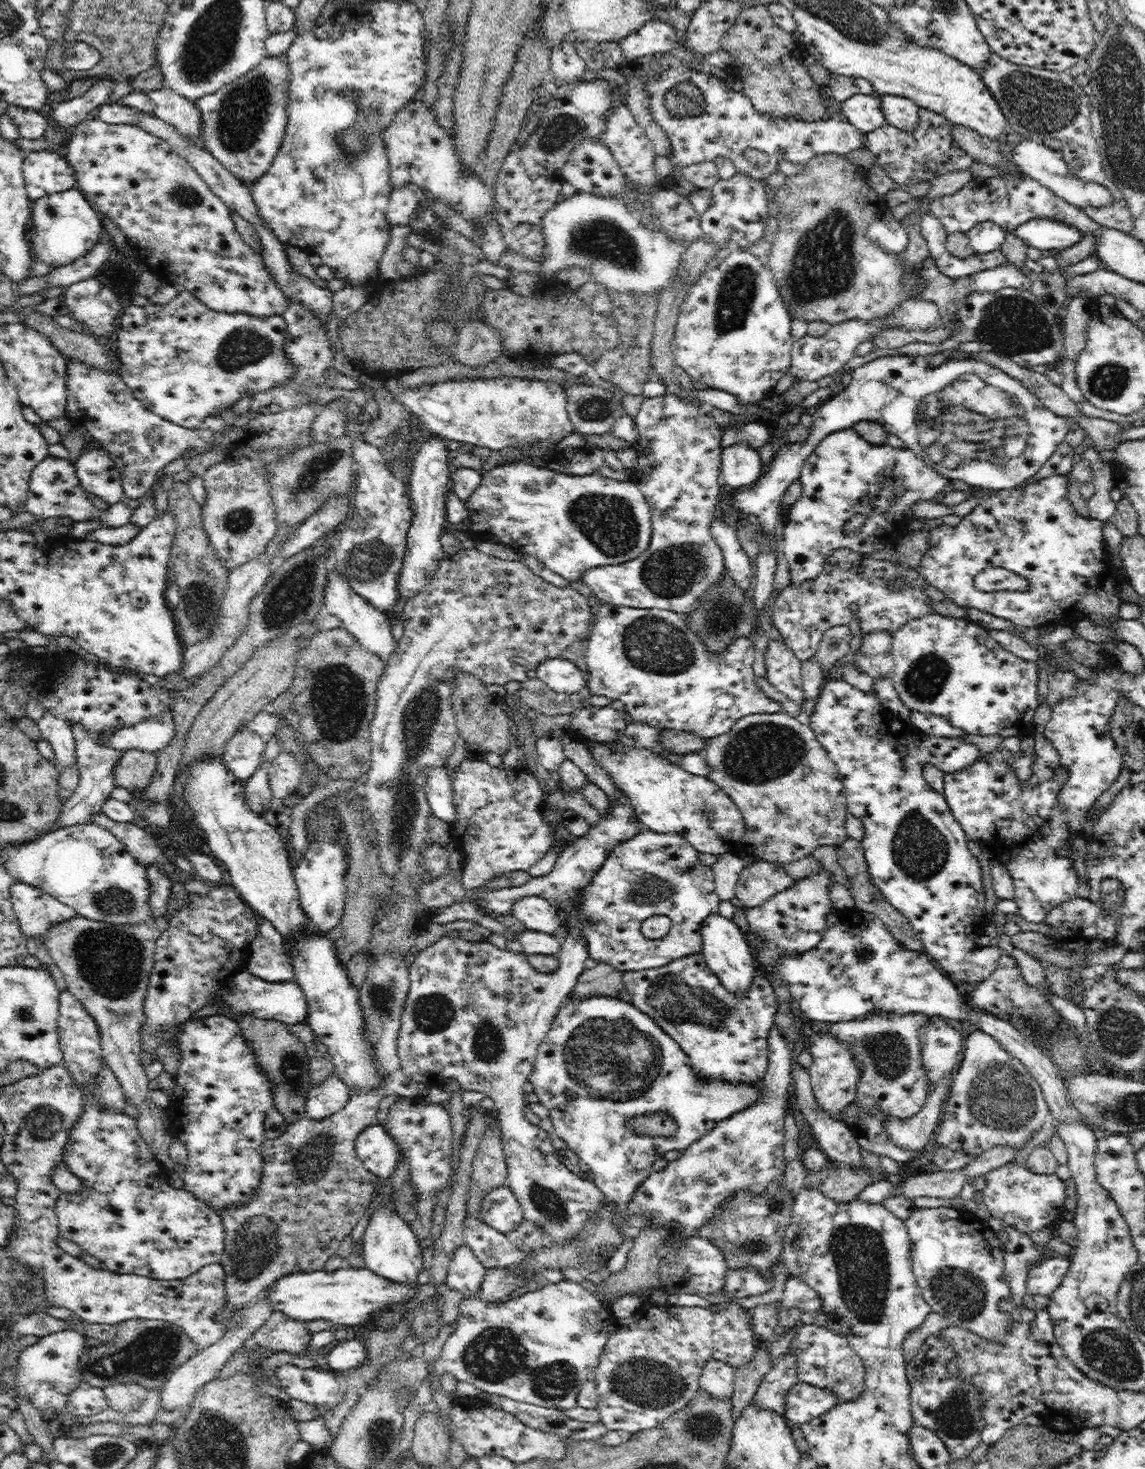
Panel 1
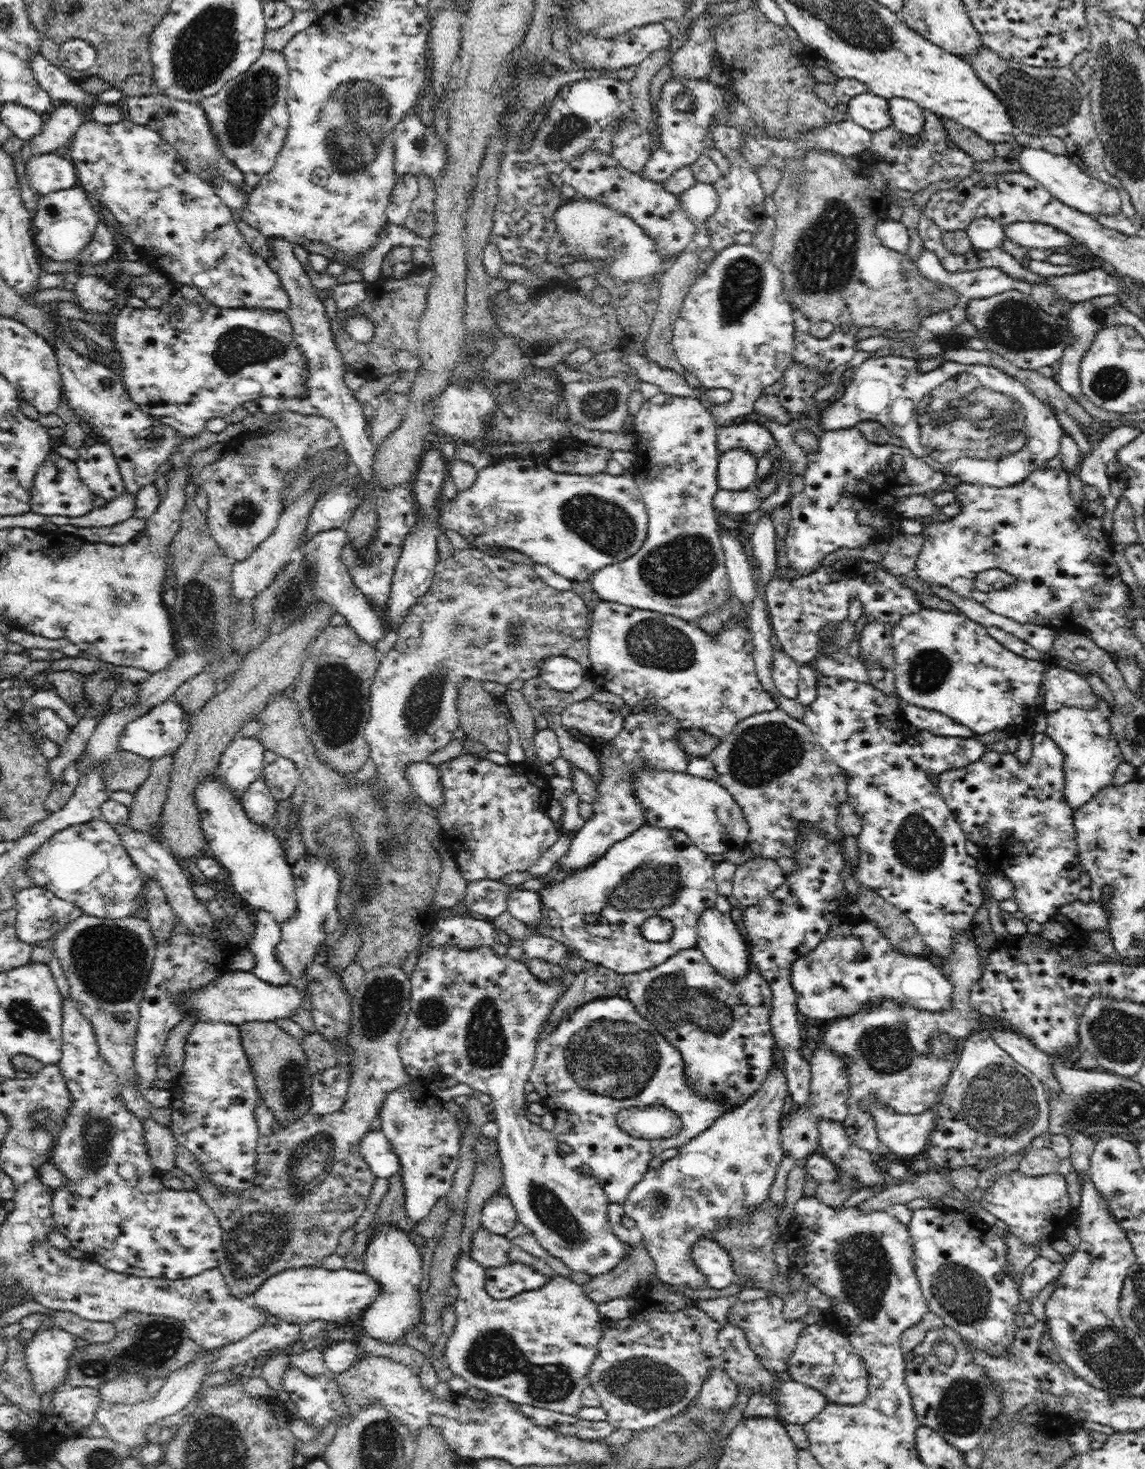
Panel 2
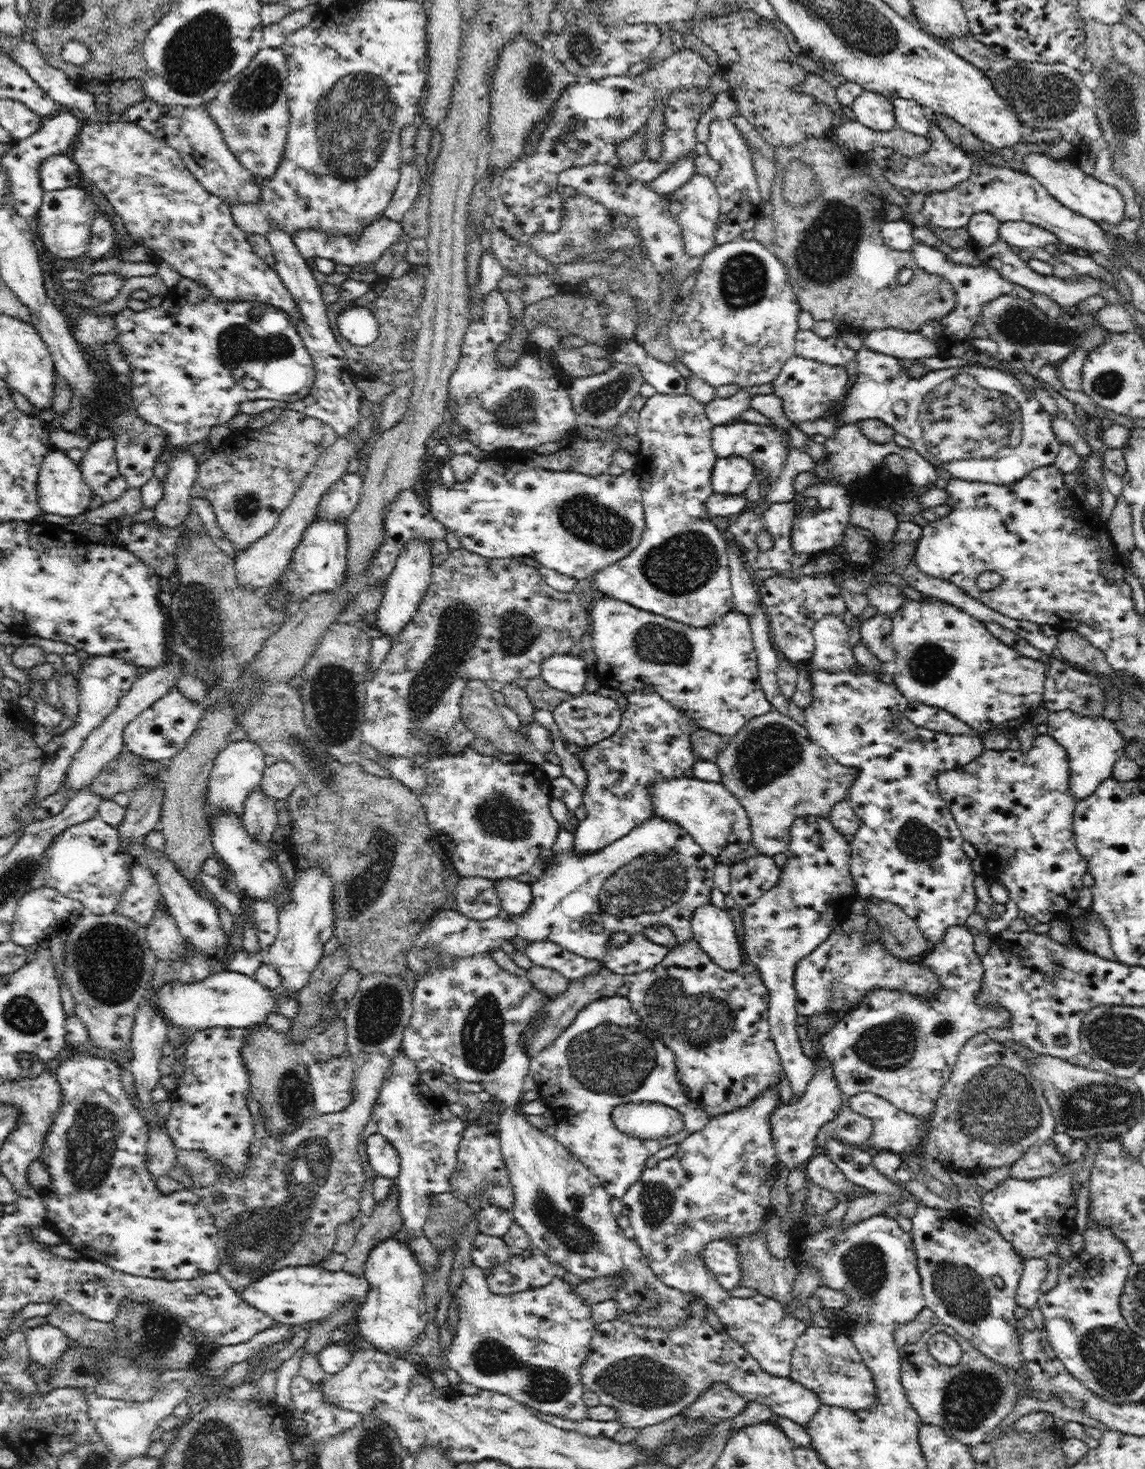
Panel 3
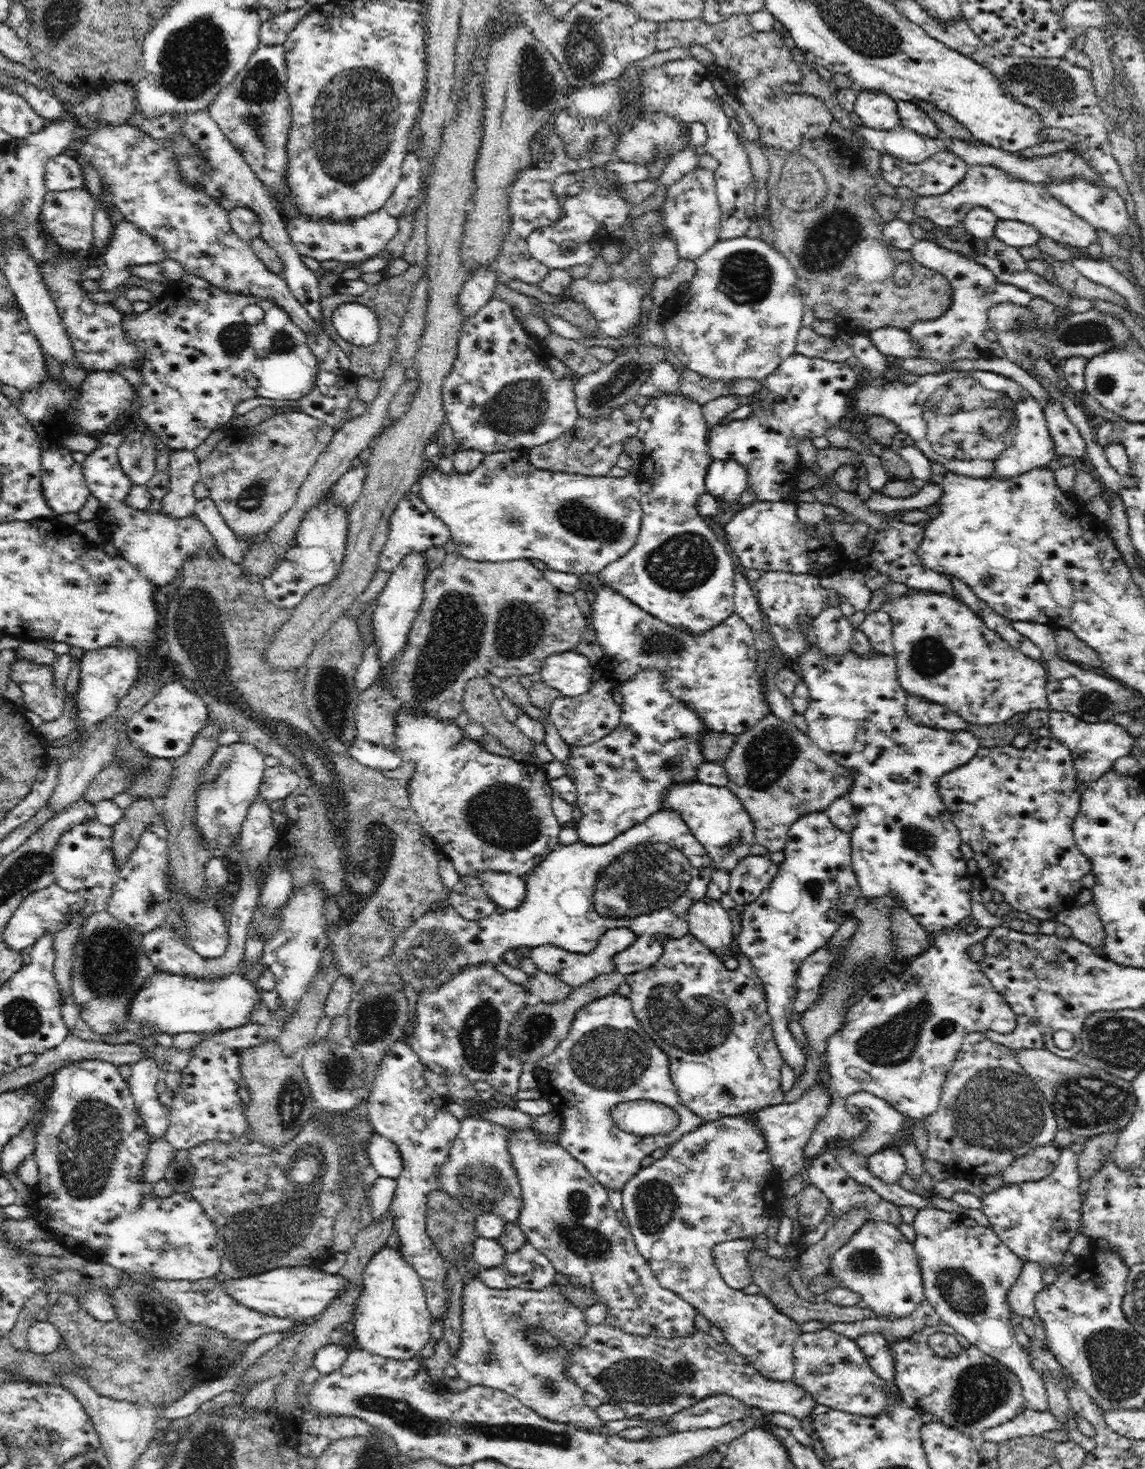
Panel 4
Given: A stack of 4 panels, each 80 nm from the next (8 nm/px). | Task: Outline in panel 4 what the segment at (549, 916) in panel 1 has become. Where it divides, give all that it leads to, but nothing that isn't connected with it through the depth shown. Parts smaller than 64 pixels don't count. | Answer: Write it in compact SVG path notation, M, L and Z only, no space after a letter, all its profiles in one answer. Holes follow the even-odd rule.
M487 871L477 873L482 889L490 895L490 899L505 910L514 910L526 898L526 882L524 877L510 873Z

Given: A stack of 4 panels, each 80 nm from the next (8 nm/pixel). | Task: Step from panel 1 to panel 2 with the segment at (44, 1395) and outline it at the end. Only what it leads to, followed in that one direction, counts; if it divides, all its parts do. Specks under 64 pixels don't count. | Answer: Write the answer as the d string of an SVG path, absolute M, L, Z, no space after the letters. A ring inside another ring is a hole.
M42 1328L32 1333L31 1341L25 1346L26 1350L26 1369L31 1374L32 1386L34 1390L44 1396L48 1392L55 1392L63 1387L62 1380L66 1378L69 1368L69 1359L74 1350L77 1349L75 1335L66 1332L61 1328Z

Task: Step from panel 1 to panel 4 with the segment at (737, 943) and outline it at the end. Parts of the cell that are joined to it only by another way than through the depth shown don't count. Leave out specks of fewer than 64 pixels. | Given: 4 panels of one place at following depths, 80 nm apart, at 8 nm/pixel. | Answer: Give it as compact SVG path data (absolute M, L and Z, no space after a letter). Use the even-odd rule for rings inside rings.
M704 896L702 900L694 902L686 912L689 932L701 940L710 950L725 954L723 963L726 968L734 970L739 964L733 951L737 951L731 918L728 911L714 901Z

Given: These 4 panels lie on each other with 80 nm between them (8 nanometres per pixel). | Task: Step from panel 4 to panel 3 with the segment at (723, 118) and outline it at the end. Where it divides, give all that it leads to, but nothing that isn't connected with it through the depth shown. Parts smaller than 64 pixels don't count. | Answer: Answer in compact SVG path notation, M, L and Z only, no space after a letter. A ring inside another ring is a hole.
M685 48L684 50L672 52L671 55L667 59L663 59L660 64L652 69L647 69L642 74L638 76L632 76L630 74L620 75L620 76L607 76L606 78L601 78L598 80L579 80L576 83L569 84L563 90L562 96L558 99L558 106L556 106L556 111L552 111L551 115L547 119L548 126L543 132L542 138L539 140L535 152L531 156L526 156L524 160L520 159L519 161L514 161L513 163L509 164L509 167L500 175L498 176L498 180L496 180L495 185L495 194L500 195L502 198L502 202L506 204L508 207L508 212L510 212L510 216L500 216L500 212L498 210L492 211L490 216L490 221L488 226L486 227L489 230L489 234L486 234L486 244L487 248L491 250L494 254L494 257L500 262L502 269L506 272L505 276L508 274L527 274L527 275L537 275L537 274L544 274L551 271L550 264L546 258L539 256L534 249L530 248L530 239L533 238L534 234L538 234L538 232L558 232L561 226L561 220L564 217L563 214L563 201L564 197L557 194L557 187L558 187L558 175L560 172L565 171L573 166L586 166L589 164L594 163L612 163L615 162L615 158L617 156L616 150L618 144L622 142L626 137L632 136L642 125L645 124L646 120L650 116L654 106L658 103L666 104L669 96L674 91L679 91L680 89L706 89L710 84L710 80L712 80L712 76L714 76L715 72L712 68L708 65L708 62L705 60L702 55L692 51L690 48ZM730 118L711 122L706 144L707 154L720 163L720 170L713 180L719 194L720 206L715 241L717 244L724 244L738 239L743 232L753 230L756 220L763 216L760 212L763 202L752 164L752 154Z

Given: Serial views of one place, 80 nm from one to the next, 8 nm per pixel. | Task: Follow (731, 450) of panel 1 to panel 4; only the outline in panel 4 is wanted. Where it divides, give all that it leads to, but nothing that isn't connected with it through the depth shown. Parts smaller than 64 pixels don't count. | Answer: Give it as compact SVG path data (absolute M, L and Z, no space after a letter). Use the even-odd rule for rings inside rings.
M713 459L706 472L704 485L706 492L722 501L722 513L715 517L725 525L738 511L734 504L738 503L740 495L748 487L748 471L734 459Z

